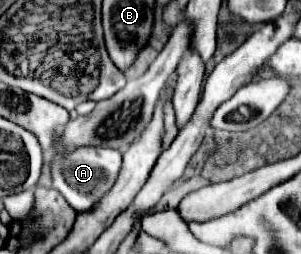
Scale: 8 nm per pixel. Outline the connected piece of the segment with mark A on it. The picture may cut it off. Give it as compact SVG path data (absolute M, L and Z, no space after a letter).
M107 147L73 149L71 153L67 153L67 157L51 155L49 161L51 161L53 187L65 197L65 201L77 213L93 209L93 205L111 189L121 169L121 153L117 149L107 149Z

